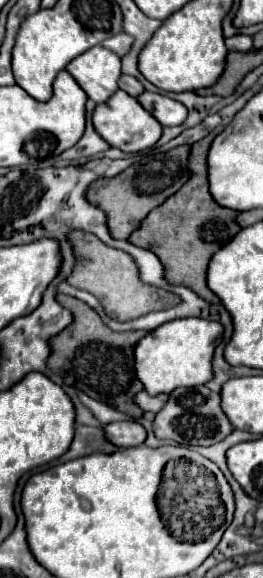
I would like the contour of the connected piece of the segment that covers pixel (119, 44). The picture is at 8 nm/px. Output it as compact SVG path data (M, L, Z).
M117 33L117 35L109 37L109 39L105 39L101 45L107 47L107 49L111 49L111 51L115 51L121 57L121 55L125 55L131 49L131 43L133 43L133 37L131 35Z

